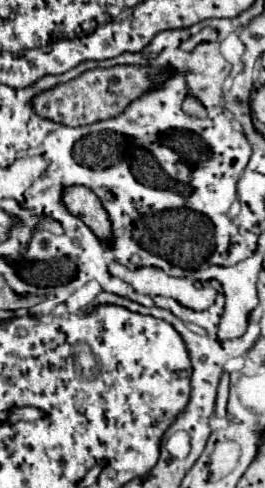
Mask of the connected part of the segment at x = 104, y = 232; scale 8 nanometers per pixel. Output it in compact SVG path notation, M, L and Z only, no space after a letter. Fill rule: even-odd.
M83 186L63 188L61 200L71 214L79 216L95 232L95 236L99 236L101 240L111 238L109 216L105 208L99 204L99 198L89 188Z

